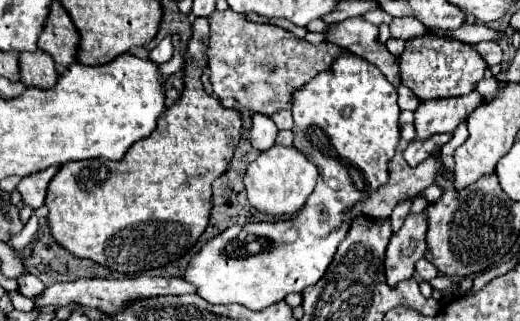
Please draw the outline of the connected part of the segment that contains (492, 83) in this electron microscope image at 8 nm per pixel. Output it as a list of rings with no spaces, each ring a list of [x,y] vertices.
[[[491,76],[491,78],[483,78],[483,80],[477,84],[477,88],[479,88],[479,92],[485,96],[485,100],[491,100],[493,94],[499,94],[501,82],[499,82],[495,76]]]

